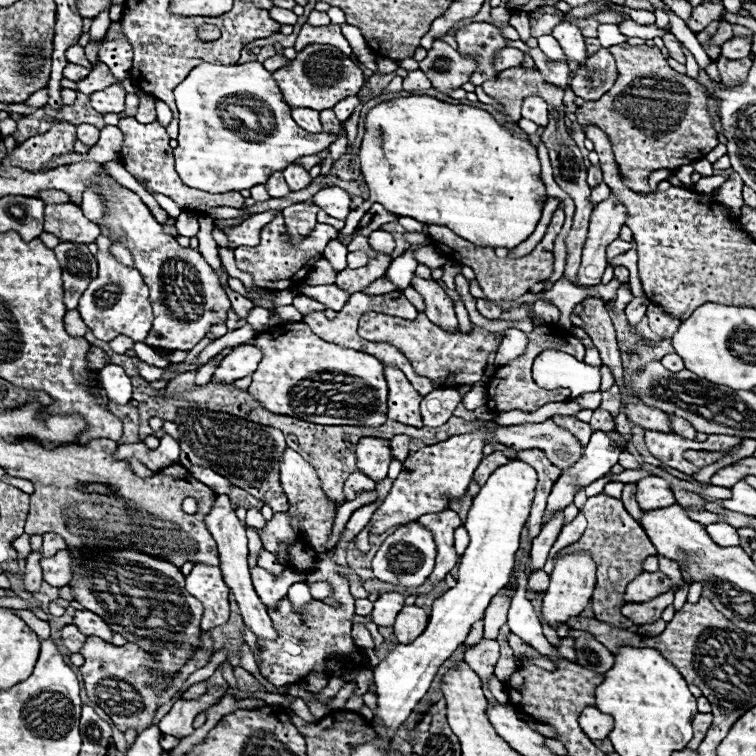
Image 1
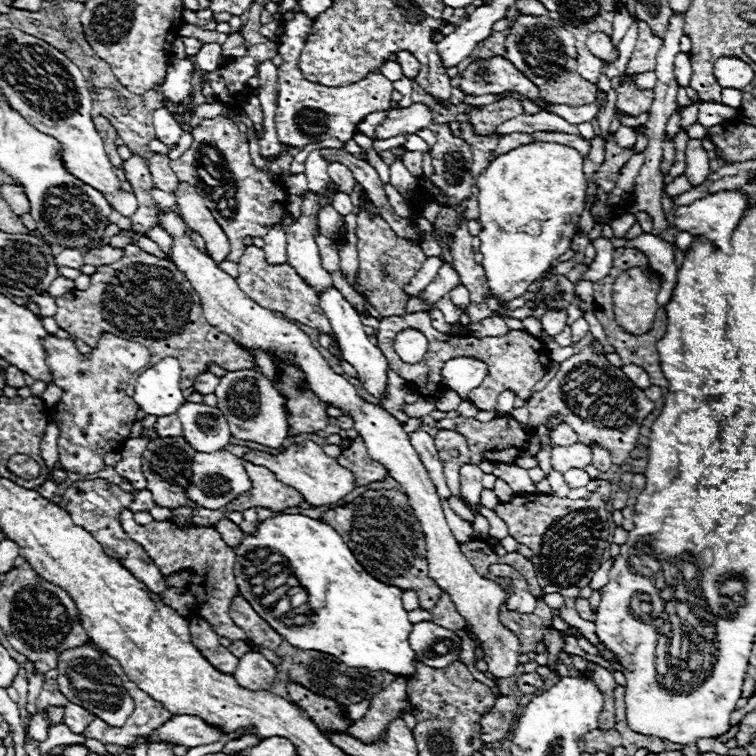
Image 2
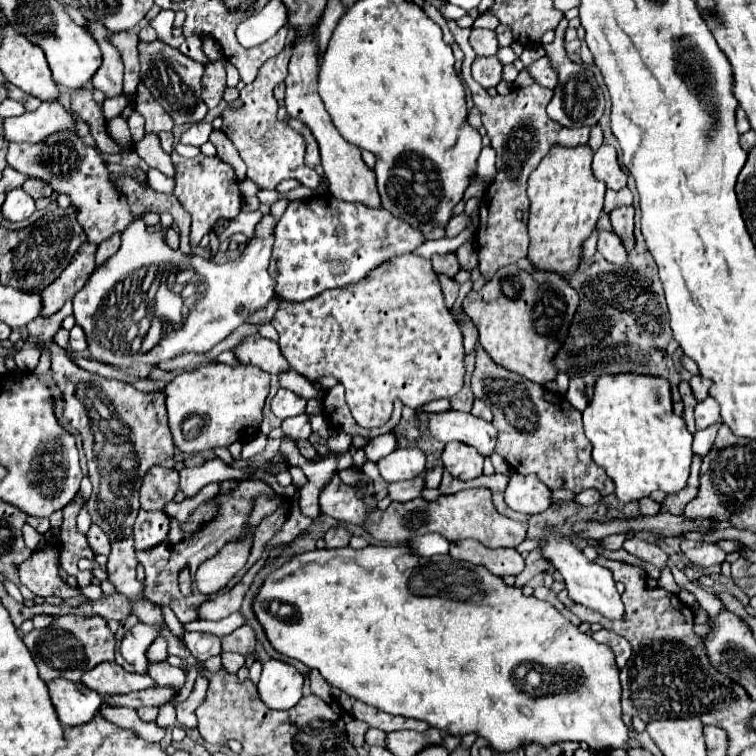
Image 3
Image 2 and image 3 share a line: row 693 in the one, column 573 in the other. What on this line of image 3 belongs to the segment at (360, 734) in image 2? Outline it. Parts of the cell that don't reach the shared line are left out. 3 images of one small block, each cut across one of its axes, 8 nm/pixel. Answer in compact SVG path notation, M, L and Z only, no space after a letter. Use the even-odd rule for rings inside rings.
M572 378L570 380L570 388L568 388L568 392L566 392L566 400L574 406L574 408L578 408L578 410L584 410L586 408L586 396L584 396L584 382L582 382L582 378Z

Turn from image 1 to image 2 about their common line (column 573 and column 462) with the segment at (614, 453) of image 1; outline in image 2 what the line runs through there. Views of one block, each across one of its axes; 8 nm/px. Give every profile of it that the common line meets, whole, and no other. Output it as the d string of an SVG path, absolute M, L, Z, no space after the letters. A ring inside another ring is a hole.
M464 464L460 468L460 496L468 502L468 508L478 514L480 504L480 492L482 488L482 476L484 472L474 464Z

